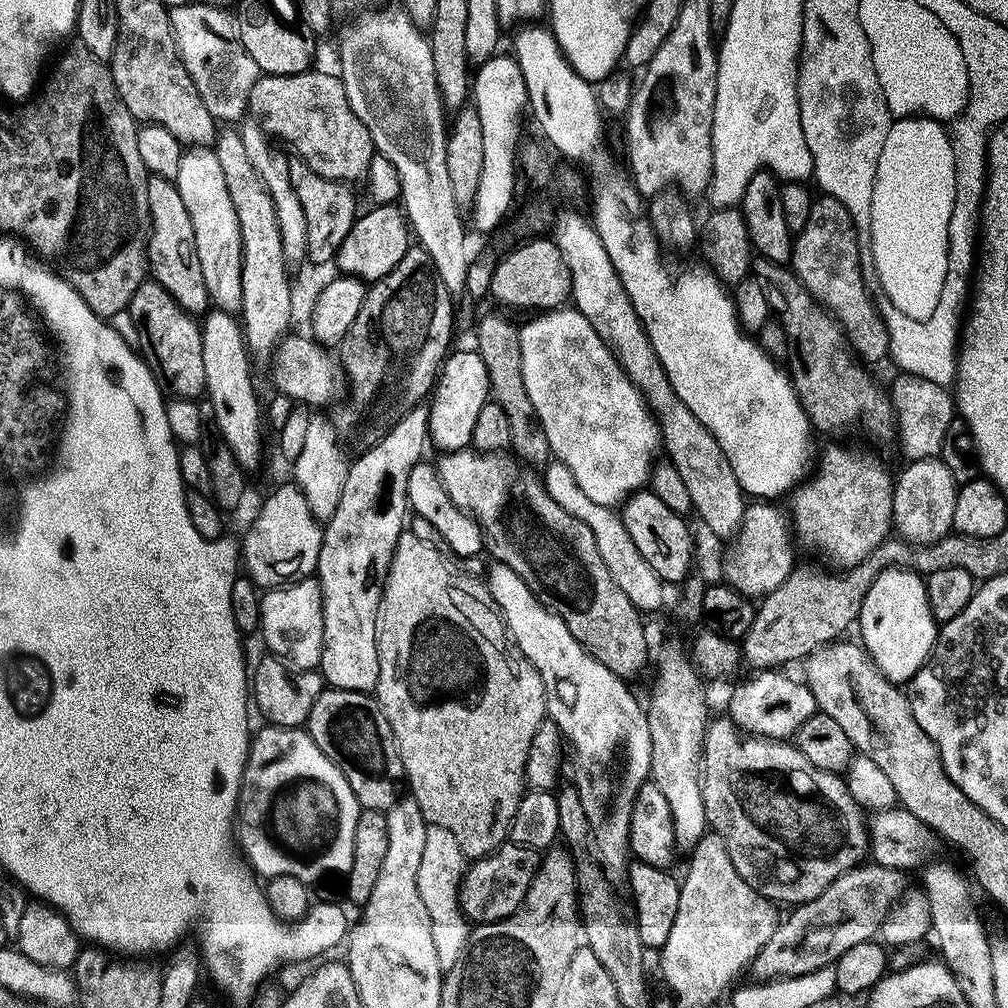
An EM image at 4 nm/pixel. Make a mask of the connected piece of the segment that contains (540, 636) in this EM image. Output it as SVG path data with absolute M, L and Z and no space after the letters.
M499 562L491 566L493 568L486 577L488 591L492 593L496 605L504 613L504 623L508 625L508 635L514 641L515 647L519 648L538 670L548 692L548 716L559 726L567 747L572 747L570 776L589 820L591 843L600 851L600 860L610 871L623 873L630 863L630 841L636 799L640 796L641 786L652 774L652 743L648 713L642 704L636 701L635 694L624 685L627 683L606 666L602 666L602 662L595 660L578 642L578 638L570 634L566 622L562 622L562 618L551 608L541 604L540 599L528 589L522 578L518 578L514 570Z

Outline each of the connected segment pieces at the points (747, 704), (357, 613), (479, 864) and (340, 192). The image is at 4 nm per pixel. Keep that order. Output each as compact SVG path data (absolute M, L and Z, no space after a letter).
M760 670L756 680L748 680L738 685L728 700L728 718L742 732L759 734L770 740L784 740L795 733L806 718L818 711L814 694L807 684L799 679L791 680L780 670Z
M421 402L412 406L398 423L385 431L379 440L365 447L357 460L348 465L346 486L342 486L342 502L338 510L323 525L322 550L318 550L315 579L320 582L322 594L322 658L319 673L329 688L375 693L380 659L378 658L378 638L376 619L380 616L380 599L384 593L384 579L388 577L388 567L400 533L405 531L404 515L409 515L408 478L413 466L421 463L424 444L428 438L429 408Z
M505 842L489 856L481 856L467 865L459 887L460 910L469 921L476 924L493 924L496 920L506 918L518 910L526 890L538 867L535 851L521 844Z
M295 163L290 172L291 184L300 200L304 218L306 218L306 234L308 235L306 260L310 263L332 262L336 259L336 251L352 229L352 221L358 215L358 207L347 183L321 178L309 171L303 163Z

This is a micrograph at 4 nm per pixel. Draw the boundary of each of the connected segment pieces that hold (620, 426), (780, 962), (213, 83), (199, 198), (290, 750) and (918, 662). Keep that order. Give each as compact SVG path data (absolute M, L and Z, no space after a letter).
M561 306L551 314L540 314L532 320L528 325L520 328L520 346L522 348L522 382L526 382L526 394L530 394L530 402L534 402L534 410L538 410L538 418L542 422L542 426L546 430L546 434L552 442L552 456L559 463L564 464L570 470L570 474L574 474L574 482L578 482L578 486L582 486L582 490L586 493L586 498L598 502L604 508L615 509L617 506L623 505L624 501L634 492L641 491L649 483L649 476L654 467L654 461L657 459L656 451L661 451L662 441L660 438L660 426L657 423L653 411L648 407L645 395L636 388L634 382L630 380L624 372L622 365L616 358L615 353L608 348L606 342L595 333L594 328L572 306Z
M866 862L857 865L846 874L840 875L818 896L818 898L797 905L787 919L779 923L777 929L764 944L757 957L753 959L750 974L758 982L769 982L774 979L792 978L808 975L822 968L831 967L850 947L873 939L884 924L884 919L895 904L900 903L906 889L909 887L909 878L903 871L888 869L875 862Z
M189 2L171 9L170 15L180 60L186 66L202 102L206 102L206 110L210 110L218 122L241 121L249 111L248 95L251 87L262 73L254 58L250 58L242 46L233 13L211 8L208 4Z
M196 148L183 153L179 162L179 170L174 181L182 198L184 208L192 222L194 230L195 253L201 263L202 278L206 284L209 301L219 310L237 313L241 306L241 232L240 219L226 185L226 179L220 162L213 149Z
M264 726L257 736L255 733L251 737L240 786L238 844L257 877L289 875L312 886L331 877L331 872L346 874L350 862L354 862L354 826L361 811L354 790L350 790L350 782L342 778L342 770L338 770L322 750L318 750L314 738L303 727Z
M887 568L870 586L858 619L859 639L878 670L900 686L927 662L936 647L938 621L932 616L923 575L906 568Z

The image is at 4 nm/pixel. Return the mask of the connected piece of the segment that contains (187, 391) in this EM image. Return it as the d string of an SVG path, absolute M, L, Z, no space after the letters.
M145 279L134 290L126 309L126 317L136 331L135 347L145 364L165 385L172 387L171 395L182 400L196 400L205 391L206 366L202 366L202 334L200 324L191 312L182 310L178 302L157 280Z

